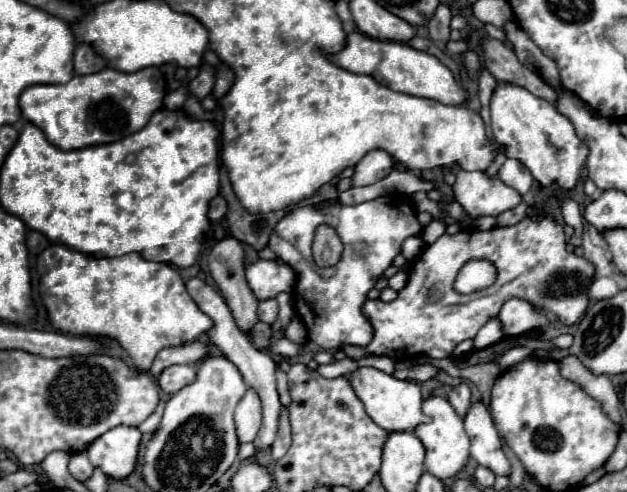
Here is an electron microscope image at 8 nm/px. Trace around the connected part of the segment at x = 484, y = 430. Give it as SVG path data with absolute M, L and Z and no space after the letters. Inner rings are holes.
M483 402L473 404L471 412L467 412L465 432L471 438L471 458L475 458L481 466L489 468L495 476L511 474L511 464L501 450L499 434Z

